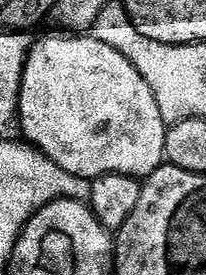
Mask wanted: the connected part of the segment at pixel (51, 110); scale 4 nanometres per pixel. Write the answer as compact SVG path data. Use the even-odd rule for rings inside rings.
M58 32L62 34L50 34L47 38L35 41L31 45L30 53L26 55L26 66L22 70L22 87L18 97L18 113L16 115L17 125L22 125L21 137L29 145L41 150L48 155L53 162L60 164L64 172L72 172L81 178L96 179L102 174L131 174L133 178L145 179L153 170L163 165L166 153L164 152L164 140L168 129L166 121L160 116L160 107L156 104L156 96L152 96L152 88L144 84L144 76L136 72L136 68L120 54L116 48L108 48L100 40L96 40L86 32Z

